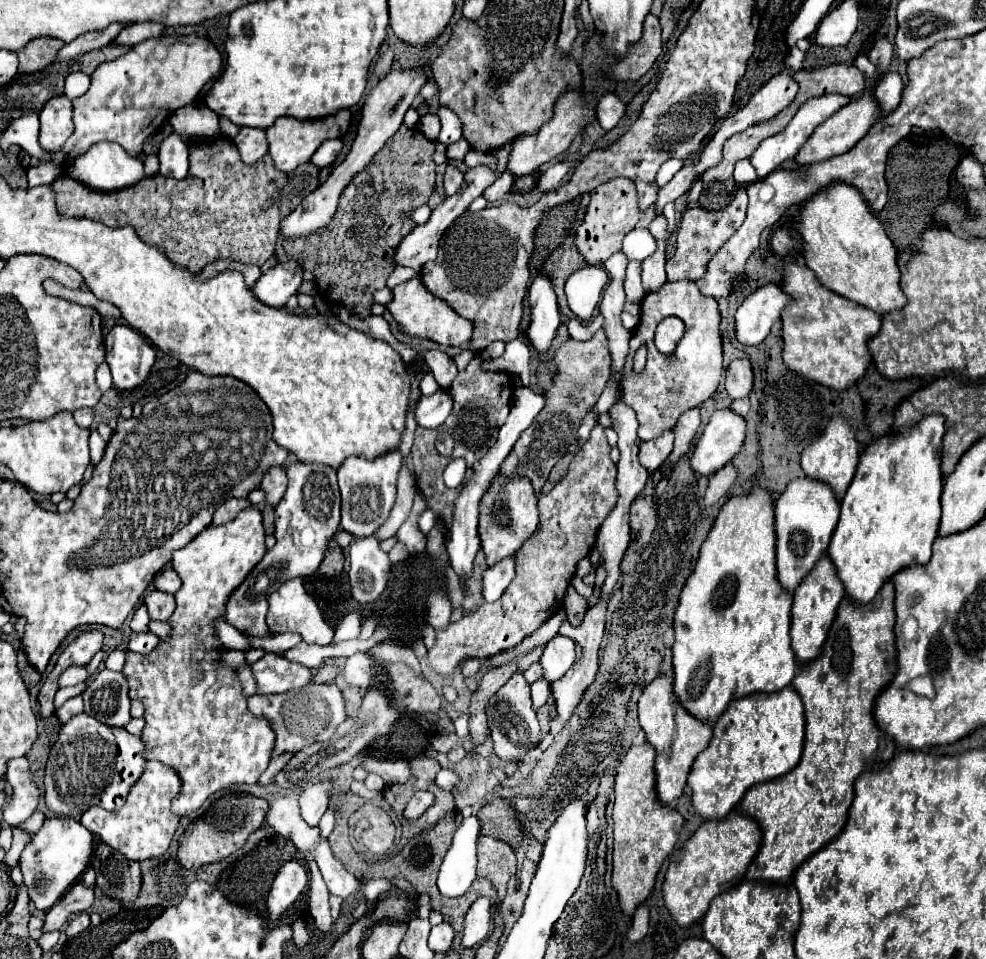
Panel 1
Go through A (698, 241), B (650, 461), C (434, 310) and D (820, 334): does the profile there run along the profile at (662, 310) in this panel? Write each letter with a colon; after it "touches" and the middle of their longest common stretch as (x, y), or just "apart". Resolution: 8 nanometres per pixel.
A: touches (680, 280)
B: touches (657, 436)
C: apart
D: apart

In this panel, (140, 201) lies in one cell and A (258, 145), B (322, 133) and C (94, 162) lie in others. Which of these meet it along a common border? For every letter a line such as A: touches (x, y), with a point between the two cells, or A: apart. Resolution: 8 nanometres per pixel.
A: touches (240, 155)
B: touches (280, 169)
C: touches (99, 190)

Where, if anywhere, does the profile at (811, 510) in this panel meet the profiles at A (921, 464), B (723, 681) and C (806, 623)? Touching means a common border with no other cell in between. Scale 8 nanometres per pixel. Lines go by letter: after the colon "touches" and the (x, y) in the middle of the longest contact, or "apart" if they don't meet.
A: touches (835, 527)
B: touches (775, 553)
C: touches (808, 573)

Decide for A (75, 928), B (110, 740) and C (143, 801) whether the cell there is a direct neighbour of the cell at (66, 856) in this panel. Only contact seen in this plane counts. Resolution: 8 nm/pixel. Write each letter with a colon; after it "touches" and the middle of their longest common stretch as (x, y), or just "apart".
A: apart
B: touches (68, 816)
C: touches (87, 829)

